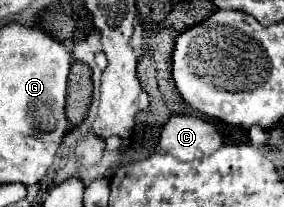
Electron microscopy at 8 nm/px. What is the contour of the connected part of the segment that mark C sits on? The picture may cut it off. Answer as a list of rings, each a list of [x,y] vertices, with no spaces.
[[[172,116],[160,134],[160,146],[166,154],[182,162],[192,162],[216,152],[222,146],[222,136],[204,118]]]

